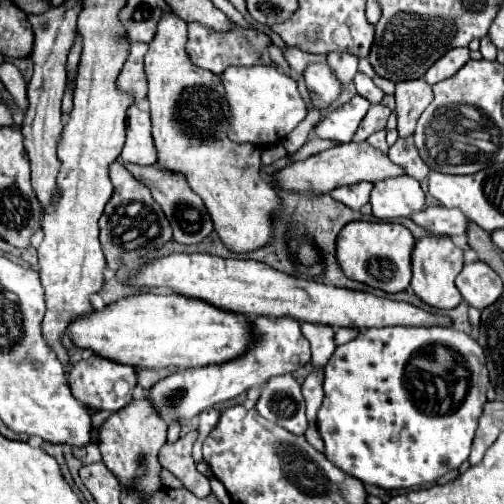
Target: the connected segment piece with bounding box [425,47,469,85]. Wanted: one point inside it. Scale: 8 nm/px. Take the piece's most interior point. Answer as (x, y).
(452, 61)

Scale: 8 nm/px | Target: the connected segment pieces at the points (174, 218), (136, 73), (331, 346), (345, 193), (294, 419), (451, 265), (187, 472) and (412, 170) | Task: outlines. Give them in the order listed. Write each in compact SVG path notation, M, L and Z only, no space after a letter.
M123 163L125 169L143 185L147 185L153 193L153 199L161 205L163 213L167 215L171 227L173 227L173 239L177 243L183 245L191 245L191 243L201 243L211 231L213 231L213 221L209 219L209 213L205 211L205 205L201 203L201 197L195 195L189 185L185 183L185 179L181 179L181 175L169 175L169 171L161 171L155 165L149 167L141 167L141 165L133 165L133 163Z
M133 43L131 53L125 61L125 67L117 79L117 85L123 91L133 93L135 99L147 97L147 79L145 79L145 71L143 71L143 57L145 57L147 49L149 49L149 45L145 45L145 43Z
M303 323L301 327L303 327L303 335L311 343L311 353L313 353L311 363L313 363L313 367L323 367L335 351L335 341L333 341L335 331L329 325L315 325L315 323L313 325Z
M355 183L355 185L345 185L345 187L337 187L333 189L329 195L337 201L341 201L343 205L359 211L367 201L369 201L369 193L371 193L373 183Z
M291 373L269 379L255 405L261 417L285 427L295 435L303 435L309 427L305 419L305 401L301 385Z
M427 235L421 241L415 243L413 249L413 279L411 279L411 289L415 295L437 309L455 309L463 299L461 293L455 287L455 277L463 269L463 249L457 247L449 237L437 237L437 235Z
M189 431L185 437L179 437L175 443L165 443L159 451L159 463L163 469L169 469L185 489L193 491L195 497L207 497L211 493L209 481L195 469L191 457L191 445L197 439L195 431Z
M413 135L409 137L399 137L391 147L389 147L389 159L401 167L405 167L407 175L415 177L417 181L421 181L423 177L427 177L429 173L429 167L423 163L417 147L415 147L415 141L413 141Z

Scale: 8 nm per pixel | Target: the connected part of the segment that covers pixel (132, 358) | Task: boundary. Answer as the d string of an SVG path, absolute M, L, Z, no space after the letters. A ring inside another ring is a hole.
M153 293L131 295L107 305L103 311L81 315L69 323L67 331L77 349L89 349L115 363L143 369L221 365L241 355L253 341L251 321L243 315L217 309L199 299Z

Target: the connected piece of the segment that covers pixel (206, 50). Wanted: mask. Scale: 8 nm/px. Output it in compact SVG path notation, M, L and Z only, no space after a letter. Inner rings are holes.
M199 23L189 25L189 43L187 43L187 55L193 61L193 65L207 69L215 75L221 75L229 65L241 65L251 67L261 61L261 57L267 53L267 47L271 45L271 39L257 29L241 29L235 25L231 33L225 35L213 35L207 27L201 27Z

